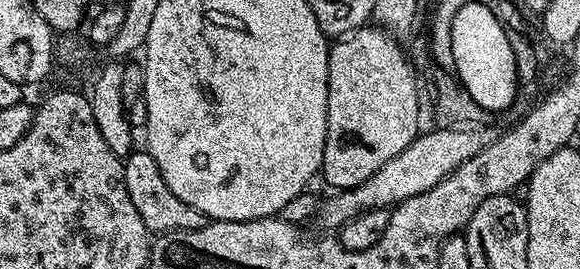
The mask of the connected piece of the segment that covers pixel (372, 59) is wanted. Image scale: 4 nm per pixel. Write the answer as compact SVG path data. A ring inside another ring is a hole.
M364 25L344 35L330 44L329 61L329 97L327 98L327 132L325 133L325 153L321 179L331 189L346 189L369 181L389 157L397 157L405 145L420 134L419 127L419 87L415 84L417 71L408 58L408 52L399 48L400 40L392 32L384 31L378 25Z

